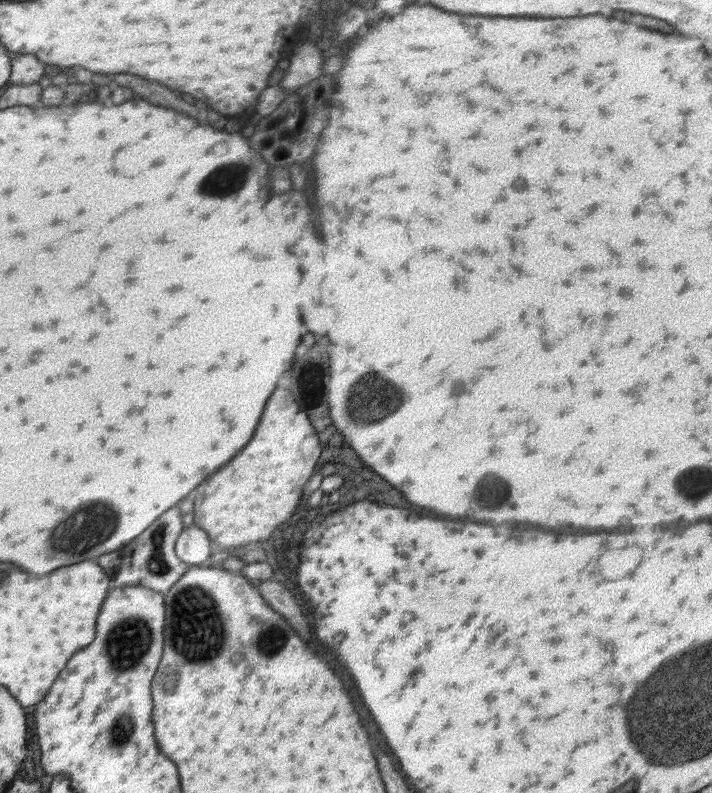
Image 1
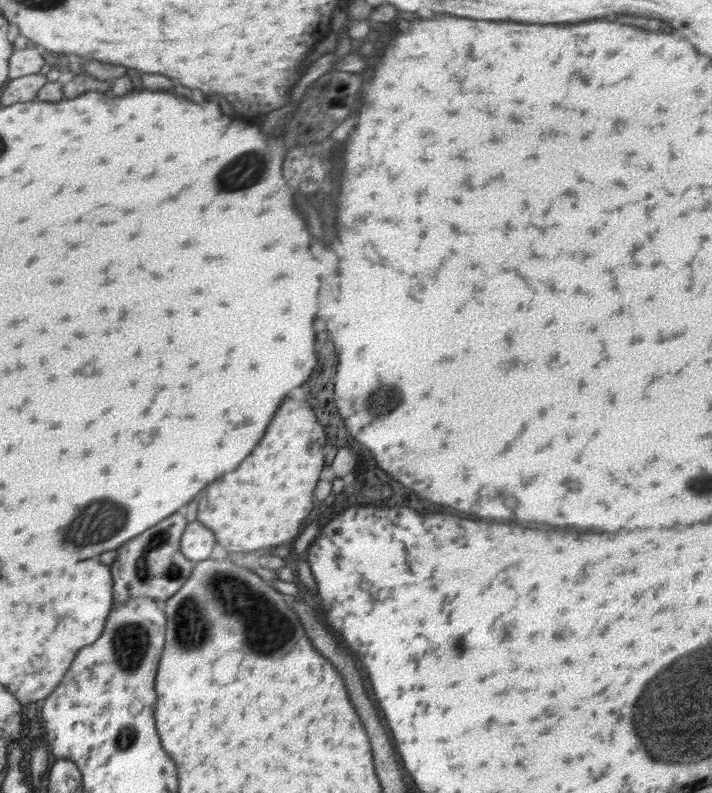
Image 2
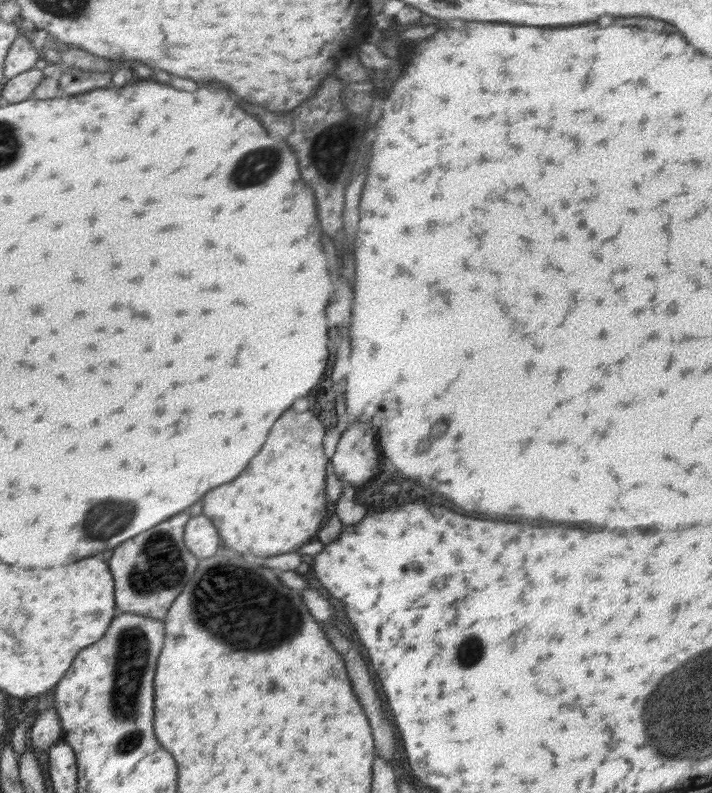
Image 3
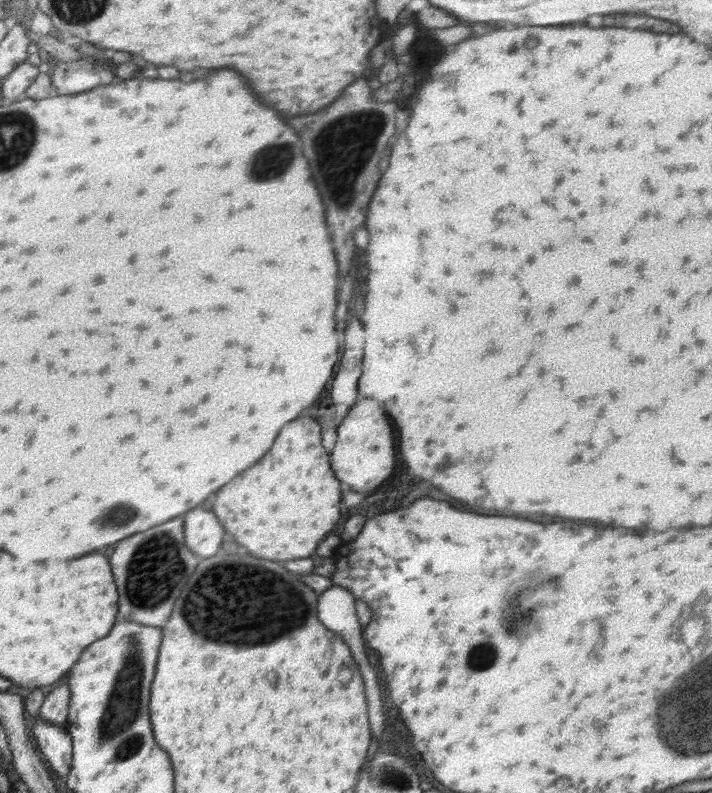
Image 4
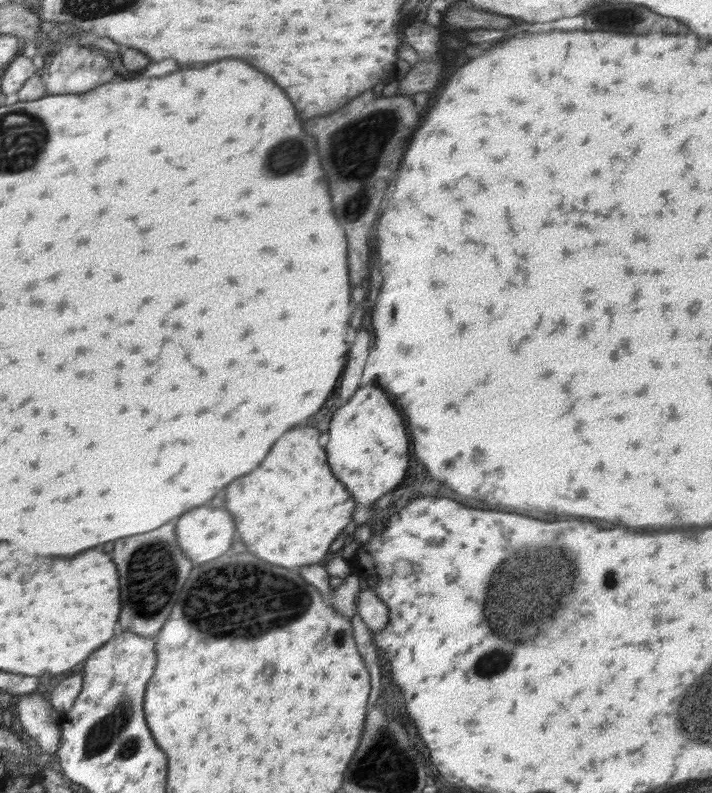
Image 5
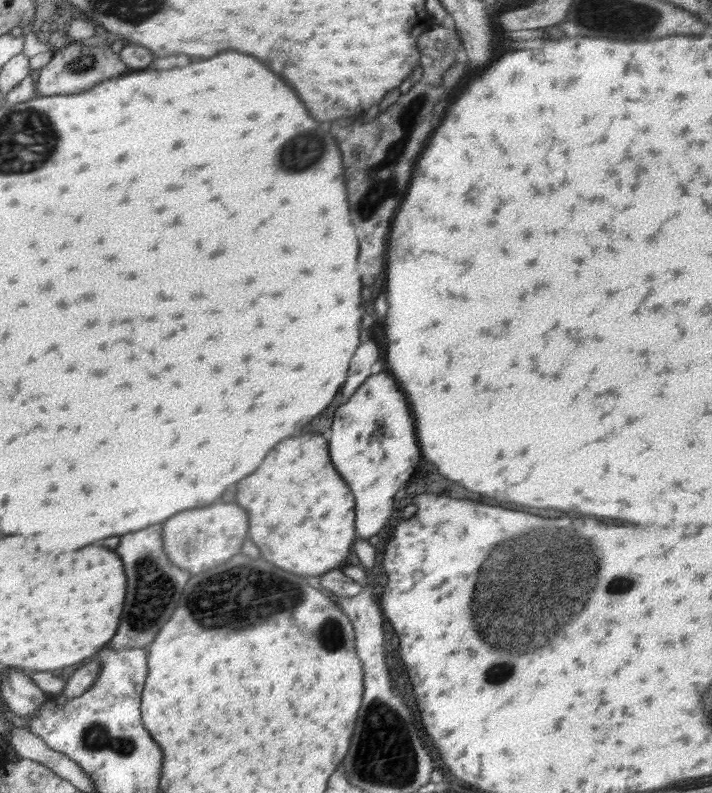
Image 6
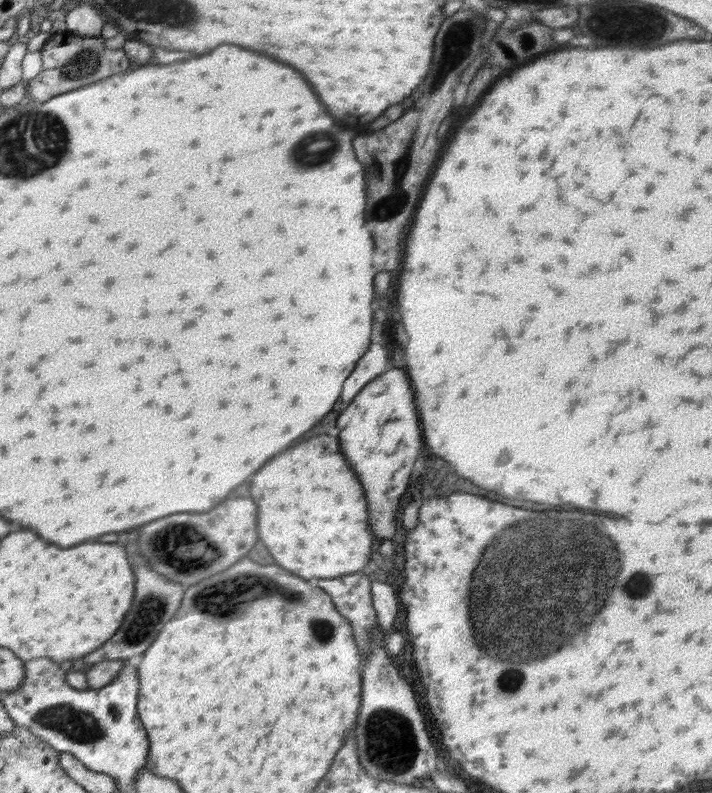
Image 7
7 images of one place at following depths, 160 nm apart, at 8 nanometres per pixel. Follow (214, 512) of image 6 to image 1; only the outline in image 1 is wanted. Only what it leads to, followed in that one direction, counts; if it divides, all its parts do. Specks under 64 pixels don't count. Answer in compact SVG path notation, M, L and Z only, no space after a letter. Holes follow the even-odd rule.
M192 524L176 539L176 557L188 566L204 564L211 556L210 541L206 531Z

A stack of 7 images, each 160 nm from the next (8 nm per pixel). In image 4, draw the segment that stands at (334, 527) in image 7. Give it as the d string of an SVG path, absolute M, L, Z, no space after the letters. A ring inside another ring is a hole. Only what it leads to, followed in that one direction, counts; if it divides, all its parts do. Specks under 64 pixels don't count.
M296 418L288 422L274 446L252 468L216 492L211 511L238 544L268 560L296 560L312 556L320 540L338 524L342 490L334 478L328 452L320 444L322 432L316 420Z

